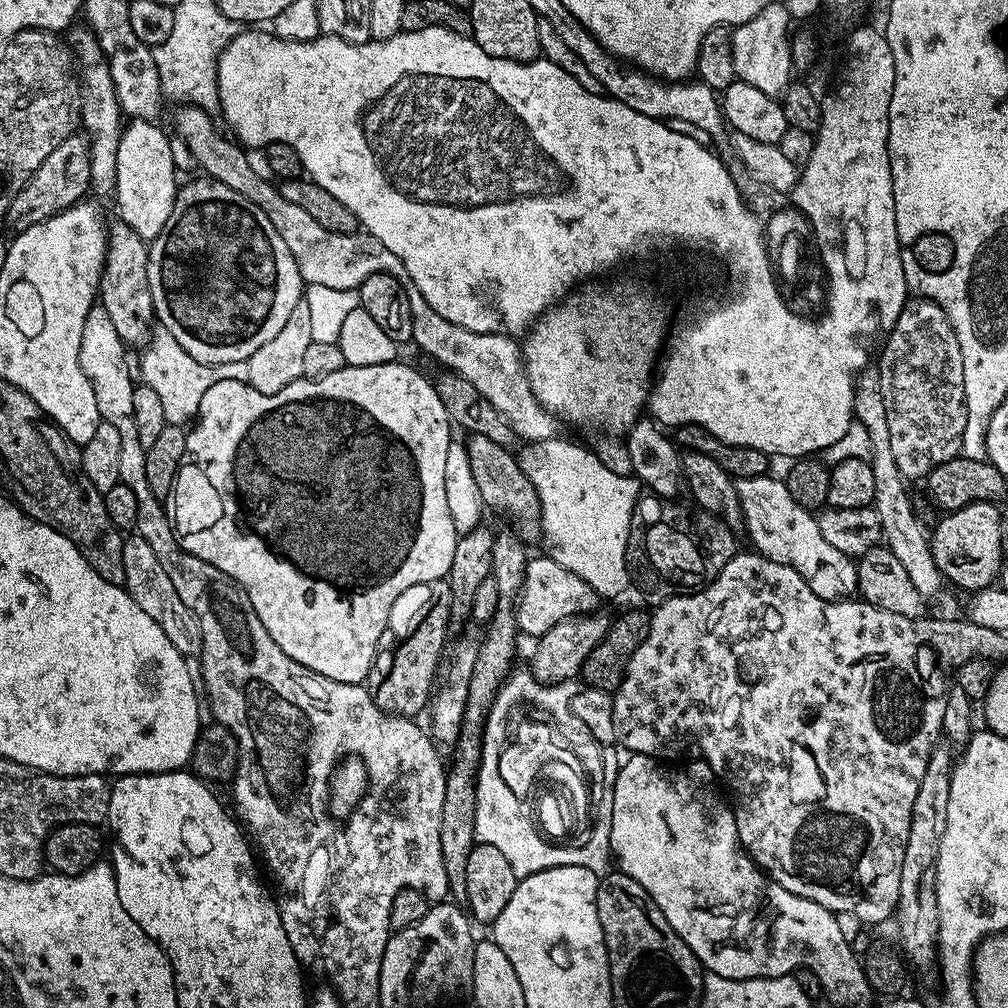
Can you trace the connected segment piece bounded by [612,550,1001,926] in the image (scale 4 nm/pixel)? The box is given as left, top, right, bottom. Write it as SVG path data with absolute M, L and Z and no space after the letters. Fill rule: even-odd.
M755 550L747 551L723 561L720 572L706 587L686 596L672 596L659 605L656 613L651 613L648 637L638 650L634 650L626 674L612 697L616 744L629 748L629 753L663 758L668 762L679 761L676 759L687 750L688 744L693 744L700 751L697 752L699 759L711 766L713 777L728 787L727 795L734 805L740 843L759 868L774 882L790 890L790 894L810 898L810 902L818 902L831 912L849 911L865 925L880 924L895 913L896 903L900 901L902 858L910 838L914 798L918 795L922 777L926 775L926 762L930 762L930 754L943 733L950 684L944 681L944 672L936 661L936 648L963 650L963 655L992 662L992 636L1001 632L974 623L970 618L938 620L930 616L890 614L890 610L876 608L860 598L823 600L810 590L798 570L768 560Z

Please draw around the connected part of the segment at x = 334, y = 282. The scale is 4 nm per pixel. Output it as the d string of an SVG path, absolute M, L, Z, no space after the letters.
M180 106L175 110L177 111L175 135L184 140L197 165L200 168L204 167L208 171L205 173L211 179L230 186L230 190L254 202L254 206L258 206L266 214L266 218L270 218L274 230L282 234L282 242L286 242L290 254L294 254L294 262L298 262L298 270L302 274L305 285L321 284L330 286L330 290L350 290L359 289L360 284L366 282L366 278L370 278L370 274L381 272L391 276L406 277L406 266L398 258L398 254L390 254L390 250L386 250L382 242L359 231L326 230L318 226L318 222L314 222L314 218L310 218L310 214L306 214L302 206L294 206L294 202L286 202L286 198L282 198L279 187L271 179L258 175L255 167L251 163L248 165L248 160L244 157L245 149L235 139L227 135L224 137L216 129L217 121L207 116L202 109Z

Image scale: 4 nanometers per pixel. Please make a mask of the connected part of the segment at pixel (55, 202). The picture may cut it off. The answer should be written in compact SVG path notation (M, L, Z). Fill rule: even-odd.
M84 134L67 136L58 146L54 146L46 162L34 170L34 174L18 190L14 202L10 202L6 219L13 224L13 229L29 228L46 217L58 214L62 210L71 208L73 204L81 203L84 195L90 192L90 150L88 149L88 137Z

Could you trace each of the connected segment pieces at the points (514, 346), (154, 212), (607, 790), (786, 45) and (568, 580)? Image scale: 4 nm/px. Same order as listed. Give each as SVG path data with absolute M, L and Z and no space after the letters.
M404 280L404 289L406 298L410 298L414 344L422 351L429 352L438 363L444 364L440 366L447 371L456 372L466 378L466 382L470 382L470 386L474 386L474 390L478 390L478 394L482 394L482 398L486 398L486 402L490 402L490 406L494 406L494 410L498 410L498 414L506 418L513 433L519 439L521 436L521 441L551 440L557 435L558 421L534 398L528 379L524 376L521 345L513 337L500 332L478 334L462 326L454 326L454 322L446 322L442 314L438 314L428 305L426 298L418 294L418 286L414 286L412 280Z
M131 119L120 133L115 162L114 199L121 223L130 226L146 242L157 237L174 208L178 191L176 177L178 171L172 158L169 134L153 121Z
M528 670L513 671L500 689L502 696L495 698L500 706L491 708L486 717L492 726L490 730L484 730L482 743L486 745L486 750L480 750L480 769L476 771L475 839L481 844L502 850L506 862L514 866L514 874L518 878L558 866L586 866L586 870L597 874L607 873L612 860L610 822L614 794L613 777L600 761L606 752L605 745L599 744L597 748L590 746L586 766L580 768L580 772L562 772L562 766L558 766L550 782L542 782L536 772L524 794L514 792L504 774L498 772L496 762L504 760L504 754L510 750L502 748L506 706L516 706L528 698L548 692L544 692L542 686L536 686L536 677Z
M774 2L766 6L750 22L735 25L732 33L732 53L734 54L734 70L736 79L746 82L762 90L762 94L775 98L783 97L789 84L793 83L794 65L792 63L792 41L788 27L794 24L794 17L788 13L782 2Z
M550 554L544 556L533 555L529 559L524 571L524 581L514 601L514 615L516 627L531 638L539 638L546 634L558 622L577 614L593 611L597 607L598 597L596 592L578 574L566 570Z

